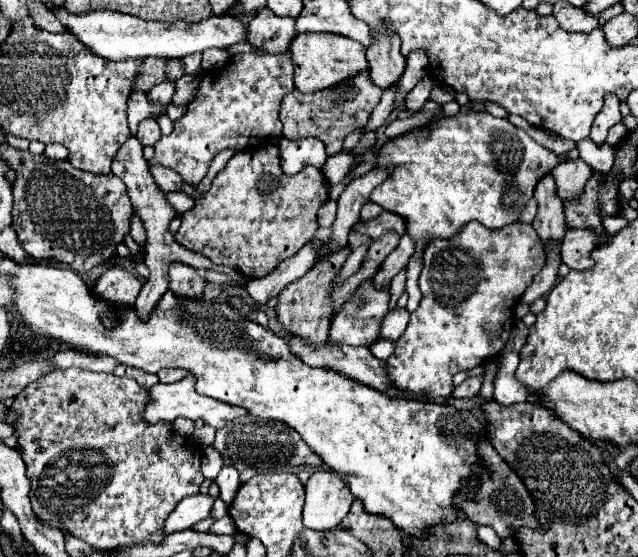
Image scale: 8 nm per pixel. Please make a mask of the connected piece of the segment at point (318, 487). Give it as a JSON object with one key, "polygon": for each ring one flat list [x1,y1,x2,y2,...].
{"polygon":[[314,471,304,489,304,525,320,531,322,535,336,527,348,515,354,501,348,483,340,473,334,471]]}

